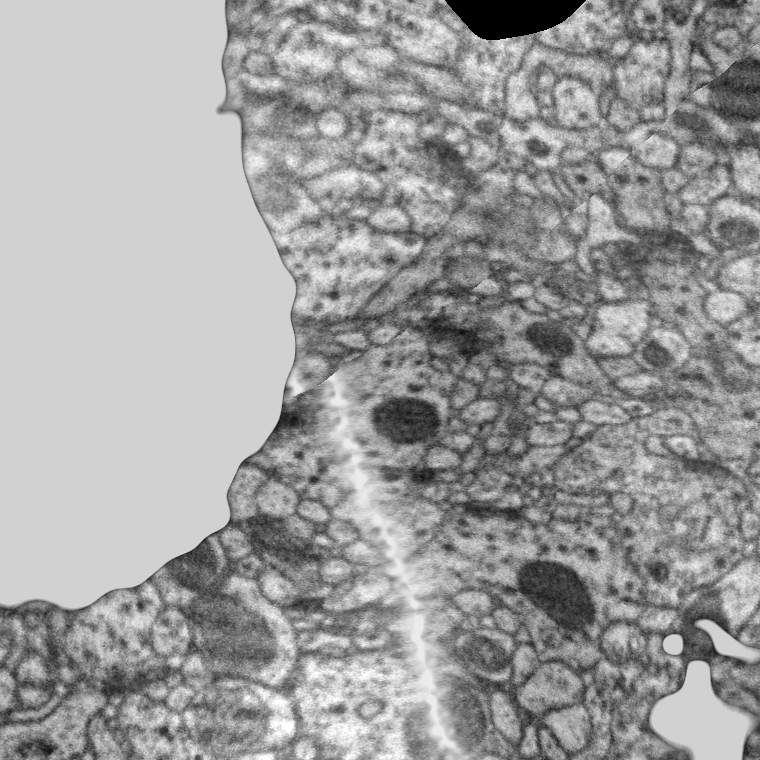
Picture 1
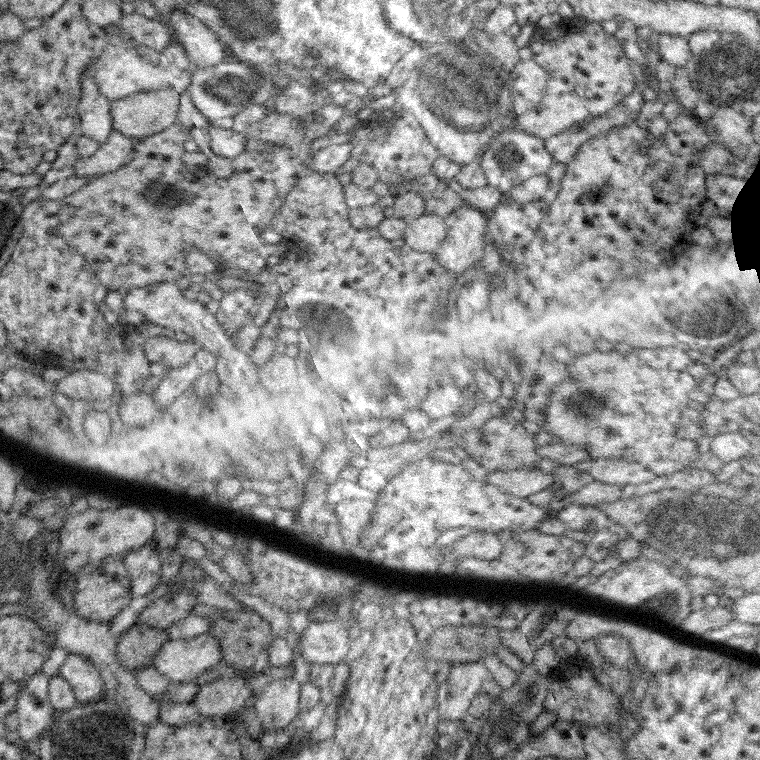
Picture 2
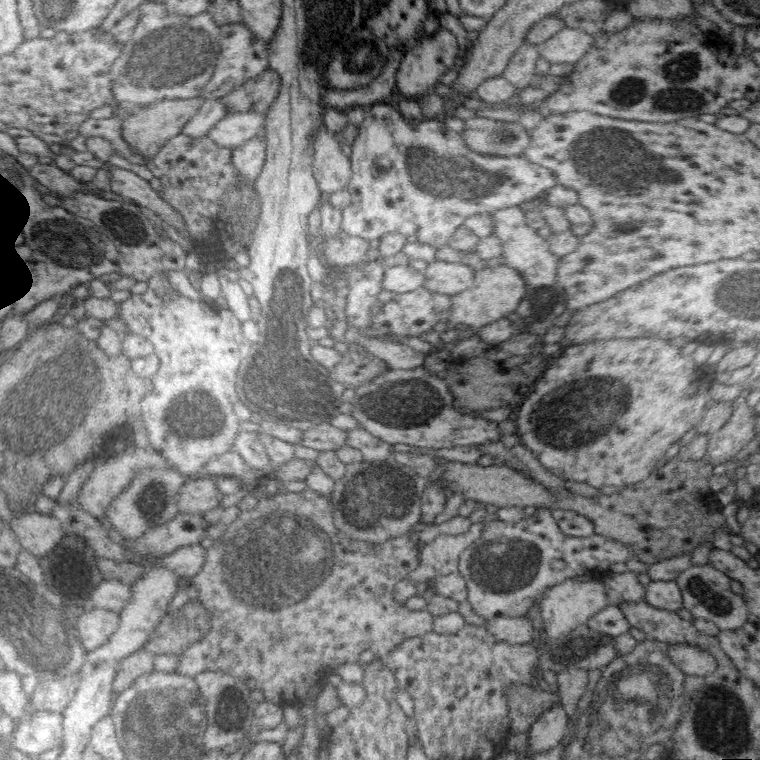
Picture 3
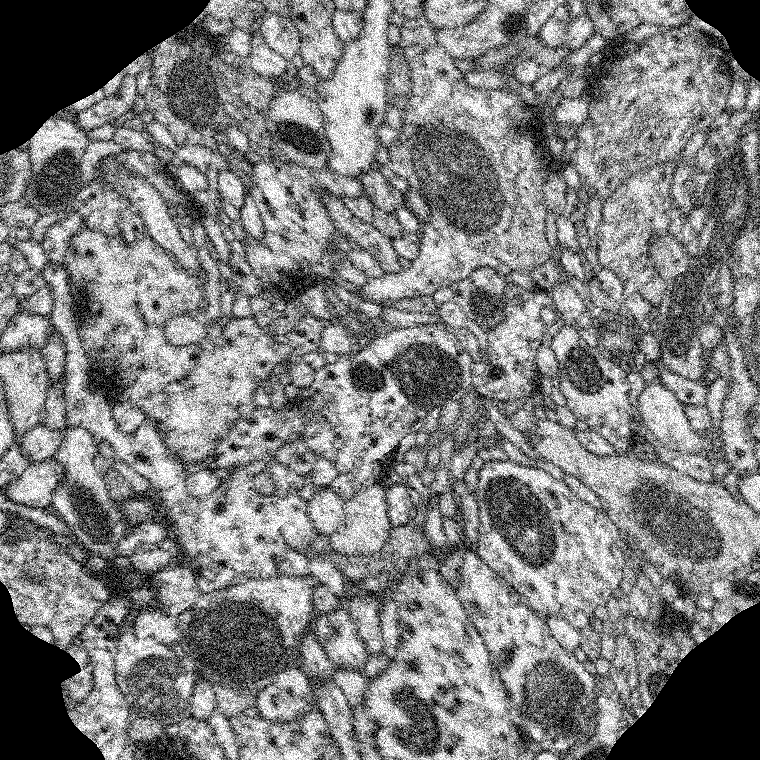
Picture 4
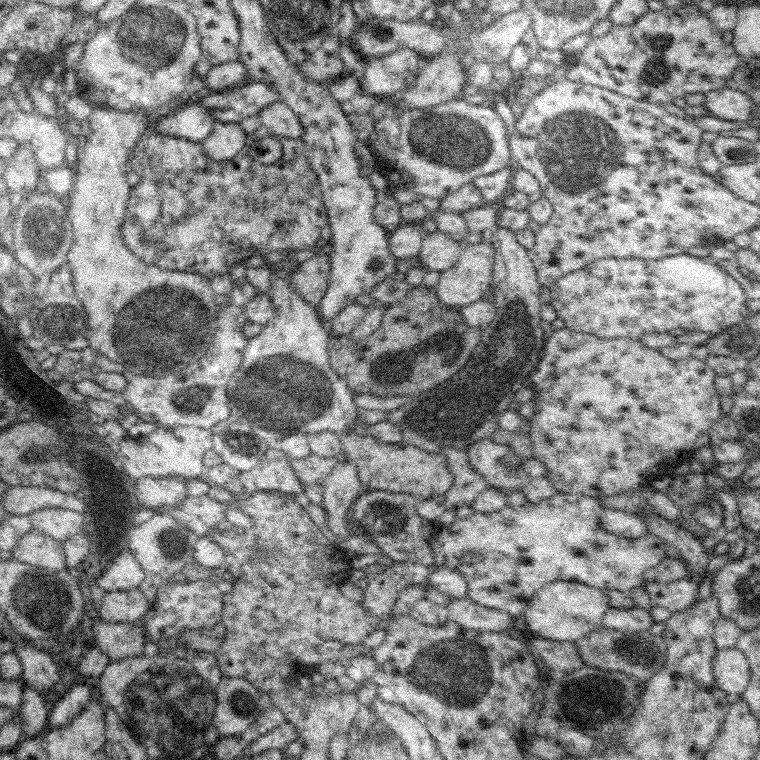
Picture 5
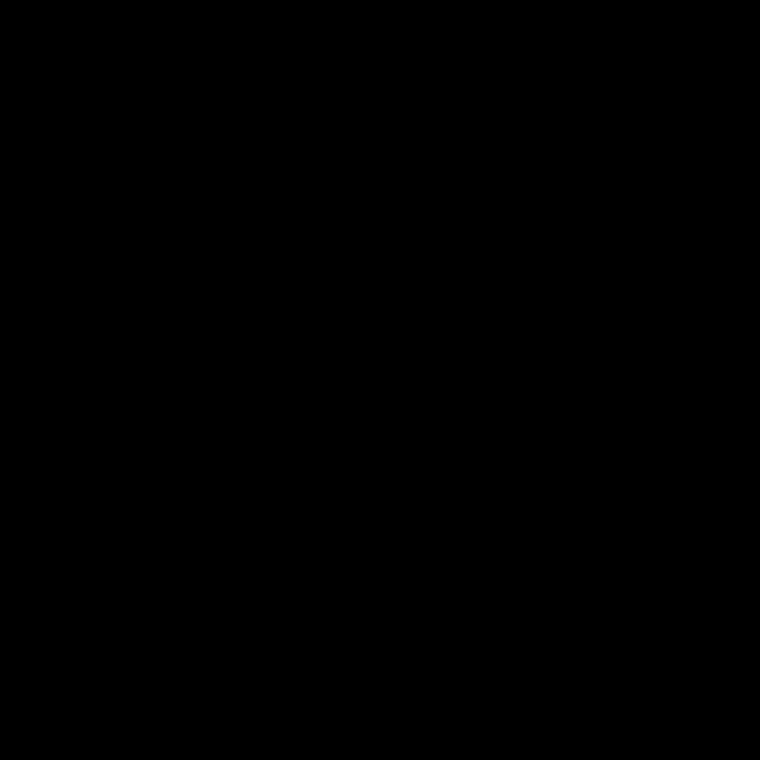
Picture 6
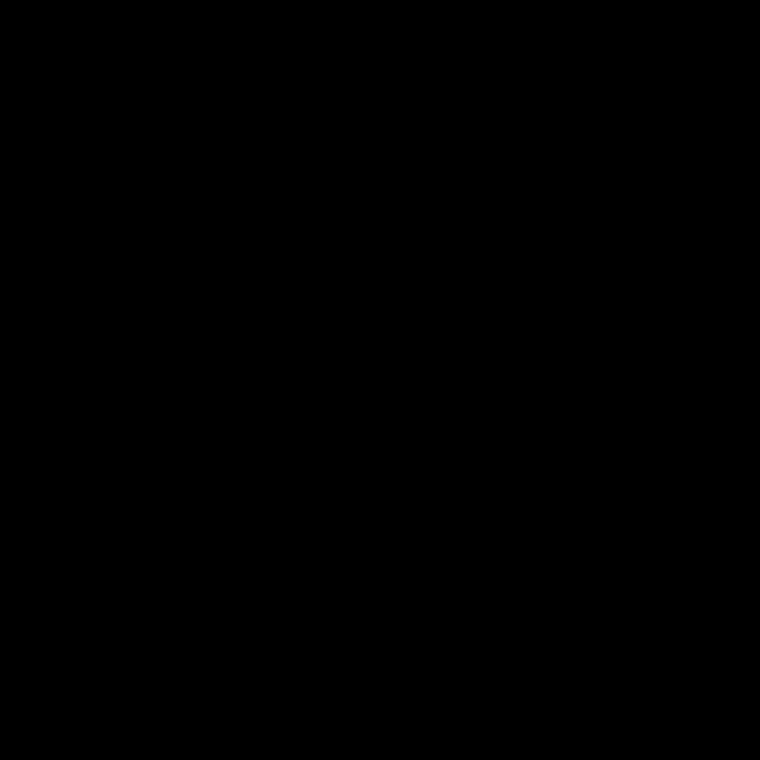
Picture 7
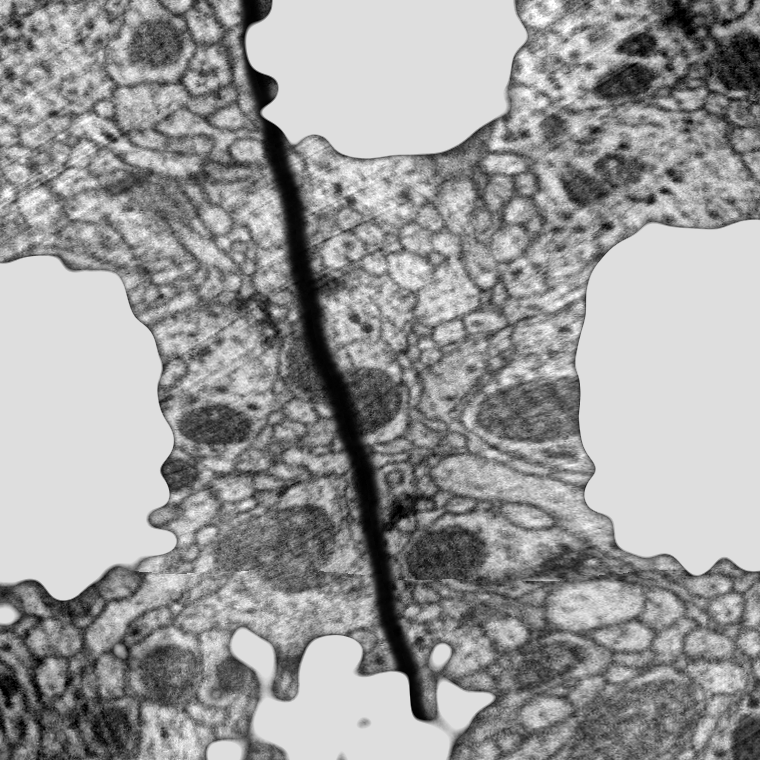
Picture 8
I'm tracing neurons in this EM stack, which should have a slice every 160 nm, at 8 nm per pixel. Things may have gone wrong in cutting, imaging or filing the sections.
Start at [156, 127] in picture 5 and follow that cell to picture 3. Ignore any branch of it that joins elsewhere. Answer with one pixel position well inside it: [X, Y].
[234, 130]

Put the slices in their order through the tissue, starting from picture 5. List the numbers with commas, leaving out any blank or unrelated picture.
5, 3, 8, 4, 2, 1

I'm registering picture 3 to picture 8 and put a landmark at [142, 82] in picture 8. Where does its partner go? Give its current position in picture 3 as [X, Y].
[149, 93]

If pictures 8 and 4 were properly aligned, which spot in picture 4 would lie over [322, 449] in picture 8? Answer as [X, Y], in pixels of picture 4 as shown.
[420, 274]

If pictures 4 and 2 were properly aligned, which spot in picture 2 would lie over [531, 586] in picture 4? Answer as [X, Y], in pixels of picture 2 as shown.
[624, 367]

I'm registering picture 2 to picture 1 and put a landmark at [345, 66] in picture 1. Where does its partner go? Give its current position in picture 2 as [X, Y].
[489, 631]

